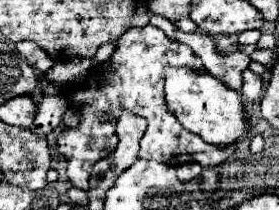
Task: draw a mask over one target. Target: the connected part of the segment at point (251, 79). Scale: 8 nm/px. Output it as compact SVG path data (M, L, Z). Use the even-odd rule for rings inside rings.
M245 69L243 71L243 89L241 89L241 93L243 93L243 97L247 101L257 99L263 93L263 81L261 81L261 77L255 75L253 71Z

